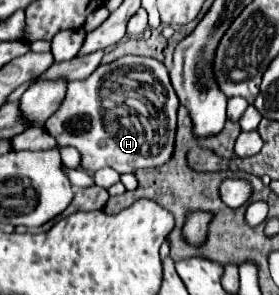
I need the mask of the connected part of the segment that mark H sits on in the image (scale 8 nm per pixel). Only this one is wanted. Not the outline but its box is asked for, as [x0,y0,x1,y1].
[45,56,177,174]

